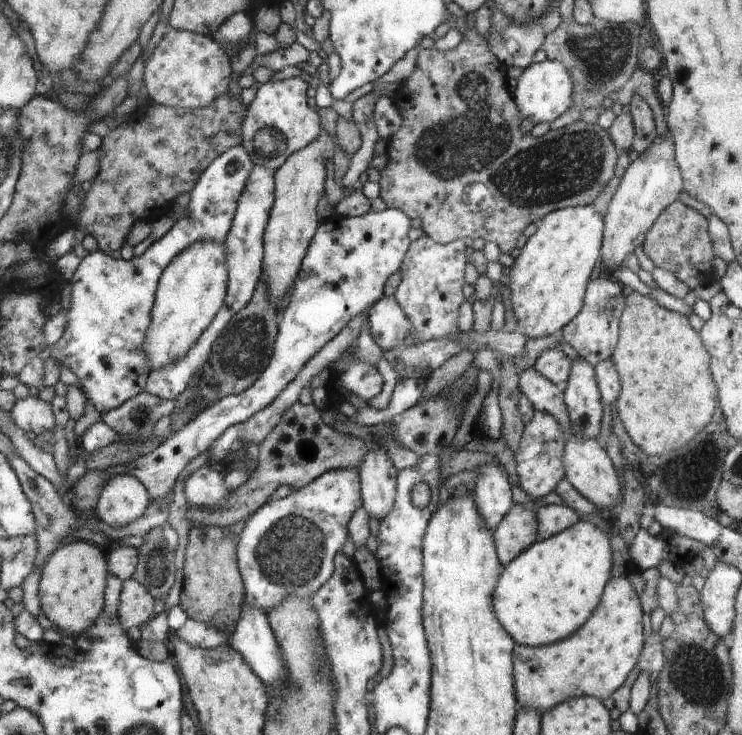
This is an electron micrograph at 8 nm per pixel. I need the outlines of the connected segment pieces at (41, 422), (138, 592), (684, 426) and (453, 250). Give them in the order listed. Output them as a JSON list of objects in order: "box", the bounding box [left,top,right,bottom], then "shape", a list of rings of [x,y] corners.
[{"box":[12,393,58,435],"shape":[[[37,393],[27,399],[17,400],[12,414],[20,428],[37,435],[54,432],[58,426],[52,404],[40,399]]]},{"box":[119,578,156,630],"shape":[[[135,578],[125,581],[119,616],[127,630],[132,626],[142,628],[154,619],[156,616],[154,608],[156,608],[156,597],[145,584]]]},{"box":[611,291,717,456],"shape":[[[633,291],[625,298],[619,320],[619,339],[611,356],[621,389],[616,401],[619,418],[638,448],[648,456],[660,456],[666,450],[676,450],[688,444],[713,418],[717,410],[716,385],[708,370],[709,351],[700,336],[692,330],[687,316],[666,309],[652,298]]]},{"box":[394,234,466,342],"shape":[[[425,234],[418,240],[409,244],[406,251],[404,264],[401,265],[400,282],[398,283],[394,298],[404,314],[412,321],[413,333],[417,342],[426,342],[432,339],[449,337],[452,335],[459,339],[457,322],[460,320],[460,304],[464,302],[462,296],[462,284],[464,284],[464,264],[466,264],[466,252],[464,252],[464,241],[457,240],[443,245],[434,242]]]}]

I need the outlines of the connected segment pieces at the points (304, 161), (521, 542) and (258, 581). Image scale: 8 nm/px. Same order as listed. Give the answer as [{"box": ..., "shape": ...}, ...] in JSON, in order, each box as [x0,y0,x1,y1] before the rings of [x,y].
[{"box":[263,131,335,312],"shape":[[[322,131],[318,135],[318,142],[312,141],[306,148],[300,149],[298,154],[294,154],[294,158],[290,158],[290,162],[286,162],[286,166],[281,166],[273,174],[275,201],[264,234],[263,271],[269,278],[268,290],[277,312],[288,284],[298,272],[300,262],[307,253],[306,250],[310,249],[308,244],[311,244],[312,238],[316,236],[317,229],[320,227],[316,208],[322,198],[322,192],[325,191],[328,170],[326,164],[333,158],[334,149],[335,138],[326,131]]]},{"box":[493,504,538,568],"shape":[[[514,504],[493,532],[493,539],[497,547],[497,557],[504,568],[538,541],[537,516]]]},{"box":[236,467,362,612],"shape":[[[348,467],[326,471],[306,486],[291,491],[289,496],[274,496],[272,502],[262,505],[246,522],[236,547],[237,565],[245,585],[244,605],[254,603],[267,612],[290,595],[311,597],[316,593],[336,572],[334,557],[342,551],[349,536],[349,522],[362,504],[360,474]]]}]

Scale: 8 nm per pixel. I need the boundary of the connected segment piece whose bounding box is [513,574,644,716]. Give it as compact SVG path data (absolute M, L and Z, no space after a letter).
M624 574L616 575L610 586L606 585L606 598L602 606L594 609L594 618L578 629L578 634L552 645L531 647L517 645L514 649L514 678L516 697L520 707L537 710L541 716L562 701L579 696L601 698L603 701L620 688L630 671L641 658L642 610L630 580Z

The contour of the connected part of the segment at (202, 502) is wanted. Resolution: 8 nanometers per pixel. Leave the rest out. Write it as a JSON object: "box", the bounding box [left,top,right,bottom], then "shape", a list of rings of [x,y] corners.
{"box":[185,465,231,507],"shape":[[[204,465],[185,479],[185,496],[190,506],[221,507],[222,500],[231,495],[224,482],[225,476],[210,465]]]}

